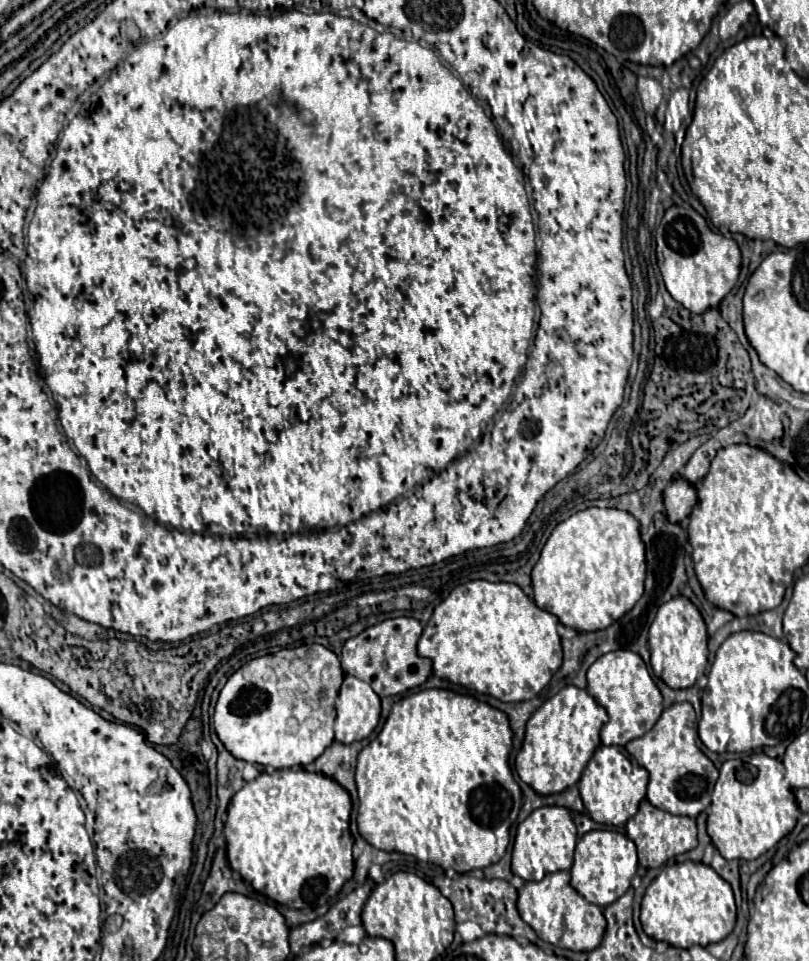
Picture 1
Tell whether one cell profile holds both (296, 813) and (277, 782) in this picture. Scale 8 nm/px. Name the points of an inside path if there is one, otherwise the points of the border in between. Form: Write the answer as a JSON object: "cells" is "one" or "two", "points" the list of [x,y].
{"cells":"one","points":[[286,805],[283,790]]}

